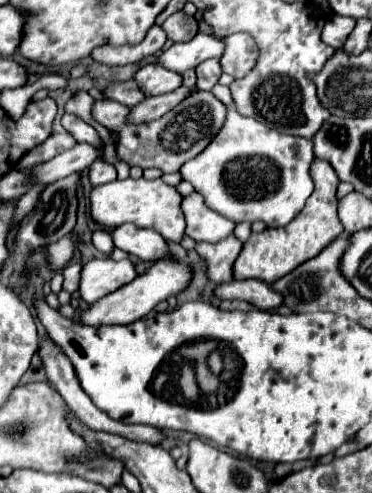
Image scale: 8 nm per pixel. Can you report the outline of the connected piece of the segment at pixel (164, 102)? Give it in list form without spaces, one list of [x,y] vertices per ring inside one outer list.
[[[181,86],[169,94],[159,94],[159,96],[151,96],[147,98],[145,102],[141,102],[139,106],[133,106],[131,108],[131,114],[129,114],[129,122],[151,122],[151,120],[157,120],[161,118],[165,112],[173,110],[179,102],[183,102],[187,96],[191,96],[197,88],[187,88],[187,86]]]

